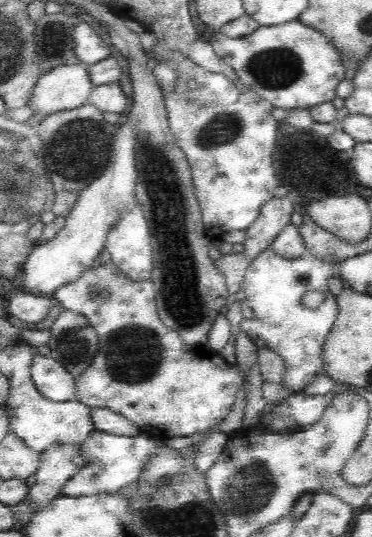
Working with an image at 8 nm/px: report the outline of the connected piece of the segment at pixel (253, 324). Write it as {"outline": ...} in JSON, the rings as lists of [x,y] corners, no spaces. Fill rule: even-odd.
{"outline":[[[270,249],[261,252],[253,261],[250,262],[249,269],[245,273],[242,290],[245,291],[245,303],[252,308],[255,318],[243,320],[241,329],[250,334],[250,338],[260,345],[265,345],[275,352],[279,353],[285,359],[285,382],[287,386],[294,390],[301,390],[312,382],[314,376],[323,372],[322,348],[327,334],[333,328],[337,316],[336,296],[328,289],[328,278],[337,274],[337,265],[331,261],[321,261],[321,259],[312,258],[308,255],[302,258],[287,259],[275,255]],[[307,290],[316,290],[324,294],[324,303],[315,307],[308,308],[301,303],[301,296]]]}

